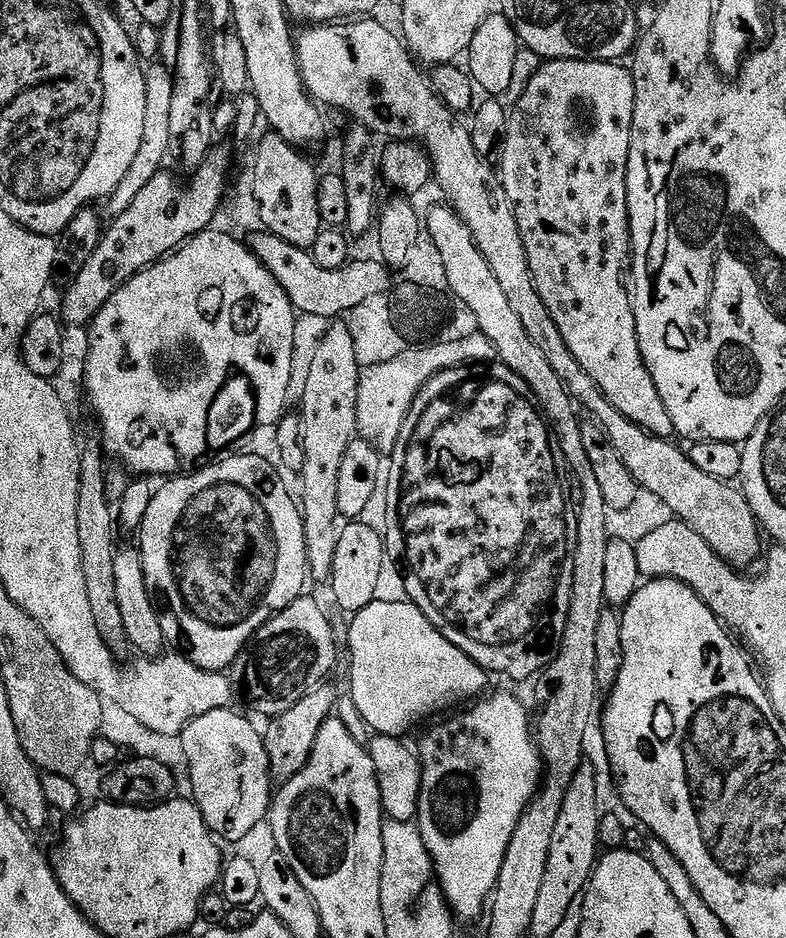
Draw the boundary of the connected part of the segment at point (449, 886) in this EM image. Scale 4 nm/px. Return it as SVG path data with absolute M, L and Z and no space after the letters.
M512 696L484 699L477 699L469 712L453 720L441 719L436 722L441 724L433 723L433 728L421 738L418 747L422 786L415 823L422 834L422 842L426 842L435 879L452 907L453 916L460 922L485 915L486 901L496 889L502 858L506 858L506 846L510 846L510 838L514 838L522 814L542 783L540 749L534 739L529 709L527 712Z

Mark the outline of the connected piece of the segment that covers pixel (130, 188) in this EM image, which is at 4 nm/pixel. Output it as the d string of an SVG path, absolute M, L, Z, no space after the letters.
M154 62L151 67L145 69L146 78L146 109L145 129L142 130L142 141L138 148L138 156L134 158L133 165L126 172L117 190L112 192L106 202L111 217L118 217L130 208L131 202L138 198L142 192L153 181L153 178L163 169L164 160L170 156L170 115L172 94L174 94L173 71L159 62Z

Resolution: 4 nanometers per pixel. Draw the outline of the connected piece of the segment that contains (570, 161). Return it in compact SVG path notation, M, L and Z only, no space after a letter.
M549 60L541 63L539 70L530 78L515 107L508 117L508 132L505 134L502 151L499 153L498 175L504 185L506 194L512 199L516 210L518 230L522 234L522 242L526 246L526 254L530 262L530 274L534 278L534 286L546 302L546 310L550 310L550 318L558 326L562 334L562 342L574 354L578 366L590 374L590 378L602 390L602 394L626 417L631 424L636 424L649 436L668 438L673 435L670 414L666 411L666 402L658 394L658 386L654 386L654 378L644 365L642 350L636 333L636 319L632 309L632 297L626 281L630 276L632 263L632 231L628 225L628 155L632 141L632 123L634 122L634 82L632 73L623 63L607 60Z

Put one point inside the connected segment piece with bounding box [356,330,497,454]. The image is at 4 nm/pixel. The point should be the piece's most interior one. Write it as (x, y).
(386, 391)

